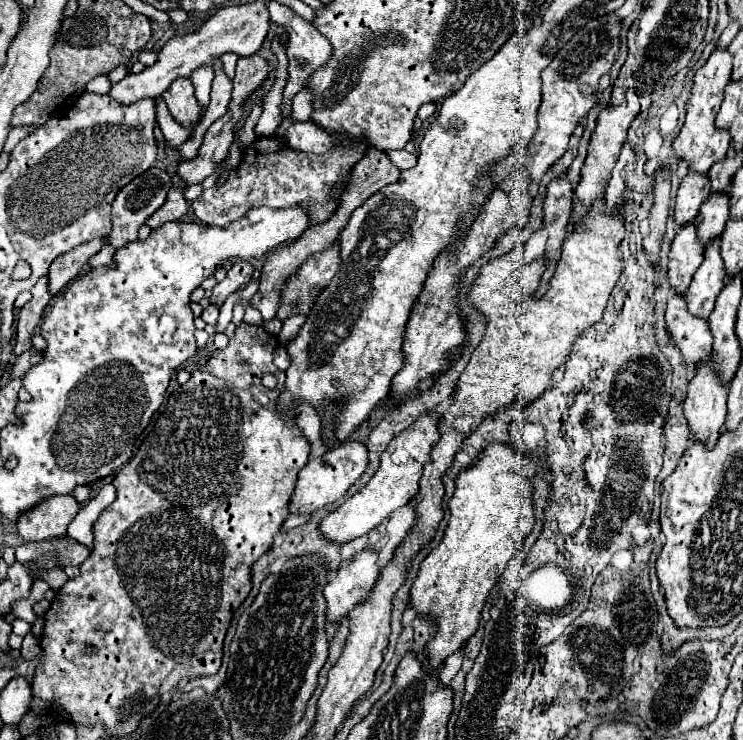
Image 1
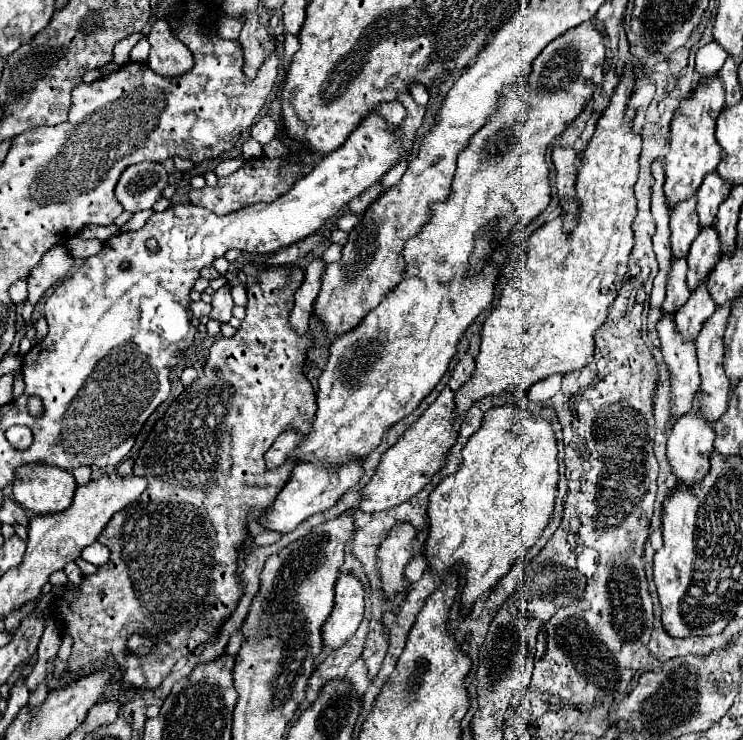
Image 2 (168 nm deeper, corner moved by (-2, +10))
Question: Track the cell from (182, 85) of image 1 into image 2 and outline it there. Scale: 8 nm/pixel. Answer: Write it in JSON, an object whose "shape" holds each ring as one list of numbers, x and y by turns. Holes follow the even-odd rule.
{"shape":[[157,20,147,38,151,42,151,54,147,64,157,74,175,78,193,68,193,56,189,48,177,36,173,36,167,20]]}

